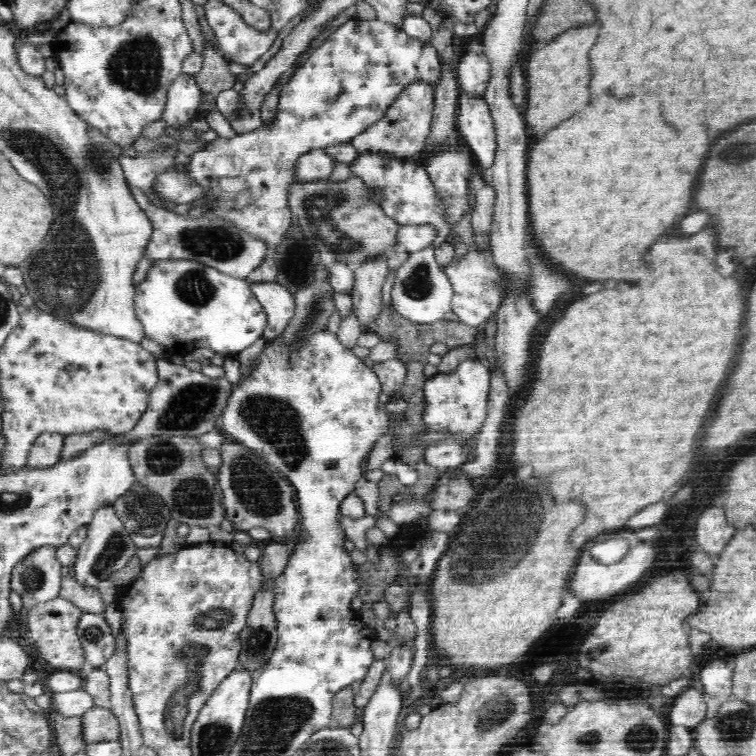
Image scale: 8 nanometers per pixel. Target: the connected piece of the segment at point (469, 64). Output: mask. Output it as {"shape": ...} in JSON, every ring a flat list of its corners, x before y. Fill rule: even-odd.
{"shape":[[466,54,456,67,459,88,471,96,483,96,489,83,491,70,485,54]]}

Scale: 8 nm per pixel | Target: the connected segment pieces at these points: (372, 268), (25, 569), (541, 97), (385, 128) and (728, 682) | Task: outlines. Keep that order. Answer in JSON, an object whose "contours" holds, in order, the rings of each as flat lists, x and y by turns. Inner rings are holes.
{"contours":[[[374,258,354,267,355,280,351,298,353,312,363,332,382,312,382,284,389,272,386,261,385,258]],[[42,545,28,553,15,567,11,574,11,590,17,592,23,601,23,611,34,608,59,595,63,580,60,569,62,563,56,556,57,546]],[[600,24,580,26,560,33,550,42,538,46,528,60,526,75,526,104,523,115,532,132,548,132,554,124,566,120,590,102,590,48,596,44]],[[424,81,410,84,390,105,382,120,378,120,351,141,352,146,362,155,388,155,398,159,408,159,421,152,428,144,433,121,434,86]],[[714,660,702,668,700,682,703,684,704,701,707,704,706,718,717,715,720,706,733,698,733,672,734,669,725,660]]]}

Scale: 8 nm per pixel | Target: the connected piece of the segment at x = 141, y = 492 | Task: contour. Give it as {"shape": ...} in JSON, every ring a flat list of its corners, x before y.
{"shape":[[139,482,119,496,112,508,129,533,136,532,142,536,162,532,172,513,168,512,161,496]]}

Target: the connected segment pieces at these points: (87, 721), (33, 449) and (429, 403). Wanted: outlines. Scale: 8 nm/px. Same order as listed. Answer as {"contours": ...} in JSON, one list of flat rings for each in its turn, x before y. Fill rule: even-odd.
{"contours":[[[92,707,82,715,82,737,84,744,114,740,120,736,120,725,114,713,102,707]],[[54,431,41,432,29,448,27,454,28,468,47,468,59,464,65,436]],[[476,358,464,360,452,373,437,373,424,384,424,416,426,427,432,431,447,432,452,436,461,436,465,440,473,439,482,428,487,415,487,402,490,391,491,370,482,366]]]}

